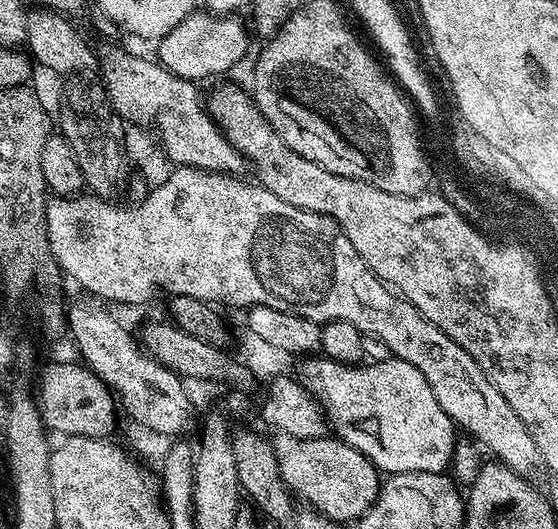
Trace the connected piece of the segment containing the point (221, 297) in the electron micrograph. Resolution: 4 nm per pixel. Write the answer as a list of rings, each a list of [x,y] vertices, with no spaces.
[[[176,166],[171,169],[168,180],[164,184],[155,185],[151,189],[153,192],[137,208],[119,208],[119,203],[91,194],[56,196],[47,201],[46,208],[50,250],[53,252],[63,275],[69,281],[72,279],[74,283],[81,284],[88,291],[85,293],[104,302],[113,300],[116,304],[144,304],[159,288],[165,288],[168,294],[189,295],[192,298],[215,302],[217,305],[233,304],[234,307],[241,308],[241,310],[256,306],[270,306],[270,310],[298,314],[302,318],[310,318],[310,322],[321,326],[332,320],[350,322],[350,325],[356,327],[365,337],[377,336],[392,351],[389,353],[395,359],[410,362],[410,366],[414,366],[414,370],[418,370],[418,374],[422,374],[422,378],[426,378],[430,390],[434,390],[434,398],[438,398],[438,406],[442,406],[442,410],[446,410],[446,414],[452,419],[457,429],[464,431],[465,428],[496,455],[493,457],[499,463],[512,468],[518,475],[535,477],[536,467],[539,469],[542,464],[538,446],[534,442],[530,430],[526,430],[522,418],[518,418],[518,414],[514,414],[510,402],[506,402],[506,398],[502,398],[502,394],[498,394],[494,382],[490,382],[490,378],[486,378],[486,374],[482,374],[482,366],[478,366],[478,362],[474,362],[474,358],[470,358],[470,354],[466,354],[466,350],[462,350],[462,346],[458,346],[458,342],[454,342],[454,338],[442,334],[442,330],[438,330],[438,326],[434,326],[434,322],[430,322],[430,318],[423,316],[409,300],[389,288],[383,280],[379,280],[362,262],[358,250],[354,250],[354,246],[350,246],[350,238],[346,238],[346,234],[337,226],[335,220],[317,212],[302,210],[298,206],[290,206],[290,202],[282,202],[282,198],[278,198],[278,194],[270,194],[270,190],[263,184],[251,183],[247,184],[244,178],[239,175],[224,175],[222,172],[208,172],[206,169]]]

